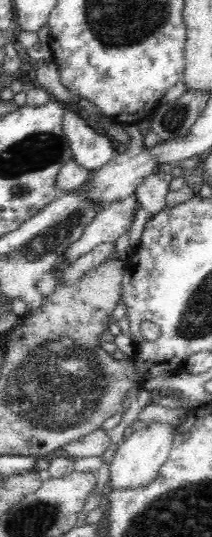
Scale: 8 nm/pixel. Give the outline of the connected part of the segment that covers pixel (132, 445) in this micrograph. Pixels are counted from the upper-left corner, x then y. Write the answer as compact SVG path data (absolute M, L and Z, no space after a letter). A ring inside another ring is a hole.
M152 422L148 428L138 429L125 437L109 462L107 491L130 490L130 488L134 490L154 482L154 478L158 476L158 470L170 458L174 429L174 426Z

